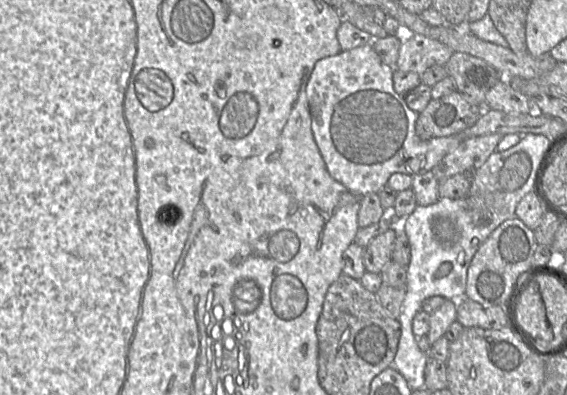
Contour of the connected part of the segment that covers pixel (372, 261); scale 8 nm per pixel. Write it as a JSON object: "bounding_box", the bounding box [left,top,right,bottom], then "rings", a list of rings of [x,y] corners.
{"bounding_box":[363,227,397,274],"rings":[[[392,227],[364,247],[363,261],[367,272],[380,274],[382,269],[392,261],[396,237],[397,227]]]}

